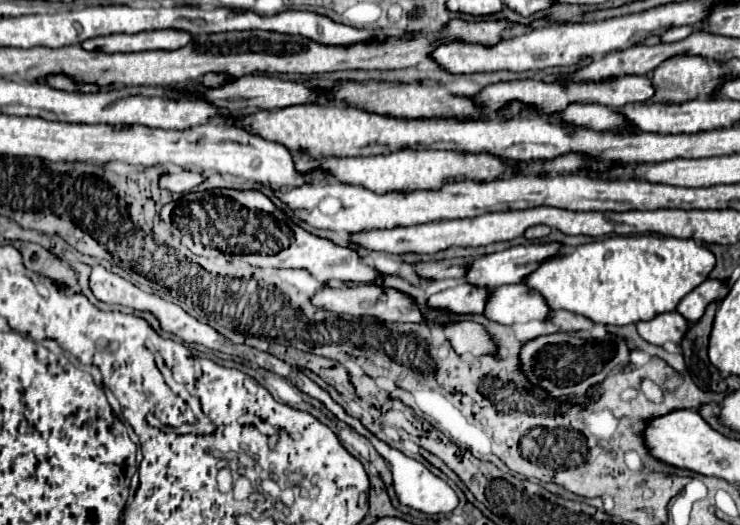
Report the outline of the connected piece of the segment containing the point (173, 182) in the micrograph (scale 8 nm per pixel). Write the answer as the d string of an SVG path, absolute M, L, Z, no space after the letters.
M179 171L179 173L169 173L161 177L161 187L175 191L175 193L187 193L191 191L195 185L199 185L203 181L203 175L199 173L191 173L191 171Z

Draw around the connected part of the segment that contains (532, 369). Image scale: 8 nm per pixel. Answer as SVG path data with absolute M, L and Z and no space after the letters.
M559 331L527 341L519 353L519 371L531 385L547 391L551 397L581 397L611 371L631 367L629 353L629 343L621 335L609 333L605 339L581 339L569 331Z

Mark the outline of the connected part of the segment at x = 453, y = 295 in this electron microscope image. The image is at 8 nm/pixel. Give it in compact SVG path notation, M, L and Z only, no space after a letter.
M461 281L451 289L431 295L427 299L427 307L443 309L455 315L475 315L485 309L485 295L489 295L489 289L469 287L469 283Z

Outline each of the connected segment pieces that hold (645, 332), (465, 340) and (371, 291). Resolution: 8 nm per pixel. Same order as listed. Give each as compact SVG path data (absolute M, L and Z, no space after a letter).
M677 311L661 313L649 321L637 323L639 335L653 345L663 345L667 341L681 343L681 335L685 335L685 327L687 327L687 321L681 319L681 315L677 315Z
M463 321L463 323L451 323L445 329L445 337L453 343L453 349L459 355L471 353L471 355L485 355L485 353L495 353L495 343L487 335L487 331L473 321Z
M369 283L317 291L311 297L311 303L317 309L335 311L335 313L347 313L347 315L355 315L355 317L375 317L375 319L381 319L381 321L415 321L415 323L423 323L423 315L421 315L421 311L417 309L415 301L409 295L405 295L401 291L395 291L395 289L369 285Z

